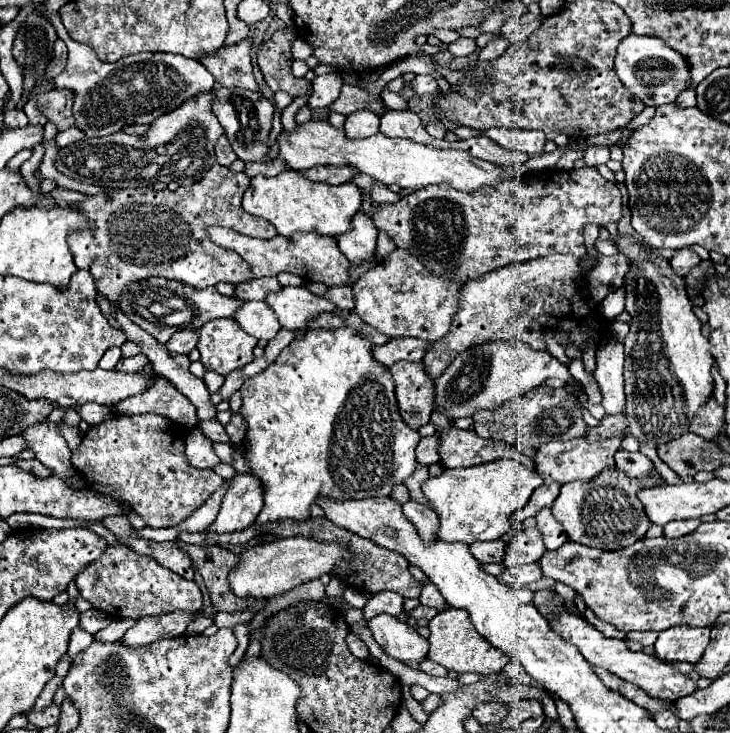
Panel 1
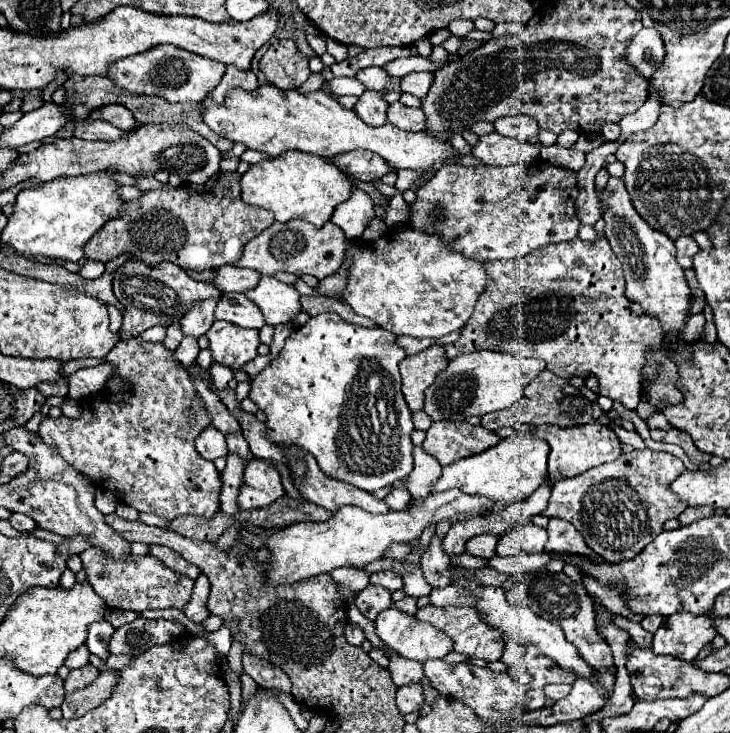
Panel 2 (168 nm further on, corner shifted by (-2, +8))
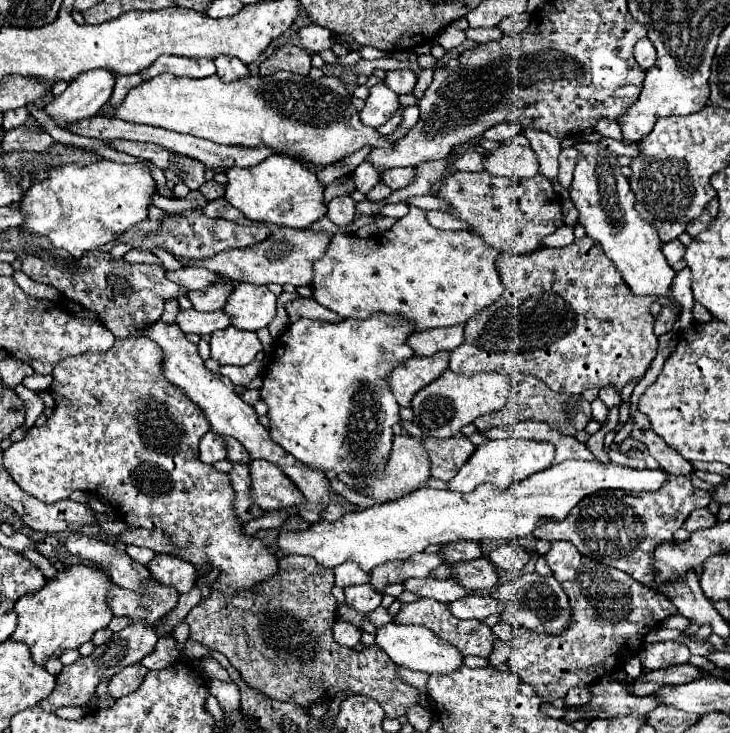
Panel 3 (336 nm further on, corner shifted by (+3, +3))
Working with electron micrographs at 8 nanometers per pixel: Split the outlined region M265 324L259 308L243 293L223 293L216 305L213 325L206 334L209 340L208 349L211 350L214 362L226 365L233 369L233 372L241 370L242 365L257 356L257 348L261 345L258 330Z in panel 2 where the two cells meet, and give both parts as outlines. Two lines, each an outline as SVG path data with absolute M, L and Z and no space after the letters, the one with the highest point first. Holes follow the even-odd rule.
M239 292L222 294L216 305L214 320L223 320L239 327L258 330L266 324L259 308Z
M214 320L206 336L214 362L226 365L233 372L255 359L261 345L258 329L239 327L223 320Z

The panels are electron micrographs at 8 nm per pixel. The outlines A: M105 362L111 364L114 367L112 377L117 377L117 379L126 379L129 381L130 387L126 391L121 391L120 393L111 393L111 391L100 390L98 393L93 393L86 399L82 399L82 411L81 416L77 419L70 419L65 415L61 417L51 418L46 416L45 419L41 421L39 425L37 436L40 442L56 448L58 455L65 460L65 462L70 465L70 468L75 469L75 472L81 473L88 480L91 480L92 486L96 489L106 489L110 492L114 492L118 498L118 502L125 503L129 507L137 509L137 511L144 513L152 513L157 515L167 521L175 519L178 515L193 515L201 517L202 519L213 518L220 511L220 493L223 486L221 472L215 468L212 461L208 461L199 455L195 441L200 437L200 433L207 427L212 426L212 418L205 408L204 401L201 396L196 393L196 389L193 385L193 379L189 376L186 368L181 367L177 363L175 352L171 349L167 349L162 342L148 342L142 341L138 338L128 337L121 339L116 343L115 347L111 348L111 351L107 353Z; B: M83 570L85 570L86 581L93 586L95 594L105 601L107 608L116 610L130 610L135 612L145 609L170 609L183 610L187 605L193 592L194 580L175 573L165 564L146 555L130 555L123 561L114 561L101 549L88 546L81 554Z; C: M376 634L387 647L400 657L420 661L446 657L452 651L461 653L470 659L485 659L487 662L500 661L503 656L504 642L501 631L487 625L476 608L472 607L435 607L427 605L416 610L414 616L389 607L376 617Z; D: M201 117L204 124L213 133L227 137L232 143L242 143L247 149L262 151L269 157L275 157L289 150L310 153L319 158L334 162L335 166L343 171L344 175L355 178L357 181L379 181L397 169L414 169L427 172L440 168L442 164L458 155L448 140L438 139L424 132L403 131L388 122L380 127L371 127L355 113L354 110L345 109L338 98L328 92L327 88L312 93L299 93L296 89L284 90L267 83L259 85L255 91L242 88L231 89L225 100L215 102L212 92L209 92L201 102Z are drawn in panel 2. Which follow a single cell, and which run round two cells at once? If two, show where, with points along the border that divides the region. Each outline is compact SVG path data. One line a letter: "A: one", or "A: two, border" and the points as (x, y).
A: one
B: one
C: two, border (413, 616), (419, 621), (430, 622), (440, 628), (452, 641), (453, 649)
D: two, border (330, 159), (342, 152), (365, 149), (378, 154), (394, 170)

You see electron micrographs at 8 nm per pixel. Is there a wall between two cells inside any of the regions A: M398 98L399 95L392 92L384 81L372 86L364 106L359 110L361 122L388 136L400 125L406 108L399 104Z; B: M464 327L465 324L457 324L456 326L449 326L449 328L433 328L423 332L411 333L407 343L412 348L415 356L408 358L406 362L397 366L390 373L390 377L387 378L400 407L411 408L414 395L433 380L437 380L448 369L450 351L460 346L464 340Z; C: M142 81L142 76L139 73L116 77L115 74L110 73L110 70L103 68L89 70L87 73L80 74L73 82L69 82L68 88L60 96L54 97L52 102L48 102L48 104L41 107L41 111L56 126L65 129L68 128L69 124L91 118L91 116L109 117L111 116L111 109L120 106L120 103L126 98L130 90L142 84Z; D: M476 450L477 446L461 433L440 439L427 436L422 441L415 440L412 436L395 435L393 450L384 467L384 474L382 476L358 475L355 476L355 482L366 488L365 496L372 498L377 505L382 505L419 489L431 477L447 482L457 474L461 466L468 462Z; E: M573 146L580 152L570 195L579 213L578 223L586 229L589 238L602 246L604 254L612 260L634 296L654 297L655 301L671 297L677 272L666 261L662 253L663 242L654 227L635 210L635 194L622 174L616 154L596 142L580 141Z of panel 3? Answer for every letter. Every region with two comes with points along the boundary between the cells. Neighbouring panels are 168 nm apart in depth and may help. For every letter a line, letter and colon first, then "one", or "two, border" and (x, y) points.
A: two, border (401, 105), (389, 119), (376, 128)
B: two, border (449, 352), (441, 350), (429, 355), (415, 355)
C: two, border (116, 77), (109, 98), (98, 110), (98, 114)
D: two, border (422, 440), (429, 459), (431, 476)
E: one

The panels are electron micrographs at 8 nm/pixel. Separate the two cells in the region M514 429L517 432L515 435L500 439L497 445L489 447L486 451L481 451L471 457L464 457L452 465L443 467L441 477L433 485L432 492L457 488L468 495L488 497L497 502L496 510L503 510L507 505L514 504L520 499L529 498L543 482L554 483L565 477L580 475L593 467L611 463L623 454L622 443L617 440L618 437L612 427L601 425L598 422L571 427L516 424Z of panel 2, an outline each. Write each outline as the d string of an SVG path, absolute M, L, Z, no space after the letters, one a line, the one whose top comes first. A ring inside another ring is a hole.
M598 422L571 427L516 424L514 429L519 434L534 434L542 437L550 445L547 474L549 483L560 481L565 477L574 477L593 467L611 463L623 454L622 443L617 440L618 437L612 427L601 425Z
M519 434L500 439L497 445L477 455L464 457L452 465L443 467L441 477L433 485L432 492L457 488L468 495L480 495L497 502L496 510L529 498L543 482L548 481L548 456L550 445L534 434Z

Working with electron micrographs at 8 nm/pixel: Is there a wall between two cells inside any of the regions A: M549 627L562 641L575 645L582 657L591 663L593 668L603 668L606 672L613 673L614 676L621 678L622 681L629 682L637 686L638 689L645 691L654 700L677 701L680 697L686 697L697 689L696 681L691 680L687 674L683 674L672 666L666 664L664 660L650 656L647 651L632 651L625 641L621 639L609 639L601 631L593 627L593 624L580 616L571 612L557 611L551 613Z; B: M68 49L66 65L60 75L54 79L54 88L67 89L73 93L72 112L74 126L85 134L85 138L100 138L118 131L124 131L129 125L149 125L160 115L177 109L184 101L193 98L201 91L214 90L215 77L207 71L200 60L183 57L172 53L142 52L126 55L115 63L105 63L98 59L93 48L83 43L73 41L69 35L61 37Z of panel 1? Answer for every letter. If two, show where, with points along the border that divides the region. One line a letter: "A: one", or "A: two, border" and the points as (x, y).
A: one
B: one

